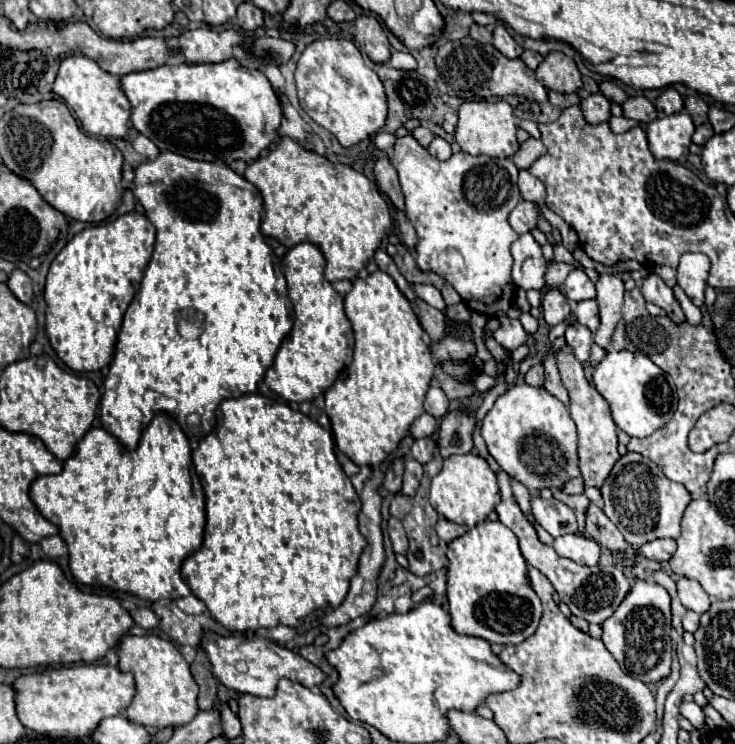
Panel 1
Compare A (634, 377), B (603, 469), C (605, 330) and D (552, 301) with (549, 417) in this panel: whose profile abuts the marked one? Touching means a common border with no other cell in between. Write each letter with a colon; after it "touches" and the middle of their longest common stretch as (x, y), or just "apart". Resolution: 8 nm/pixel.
A: apart
B: touches (577, 439)
C: apart
D: apart

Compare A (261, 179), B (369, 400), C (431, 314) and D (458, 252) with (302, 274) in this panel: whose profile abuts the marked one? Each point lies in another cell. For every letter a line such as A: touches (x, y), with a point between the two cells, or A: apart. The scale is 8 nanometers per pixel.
A: touches (322, 255)
B: touches (352, 331)
C: apart
D: apart

